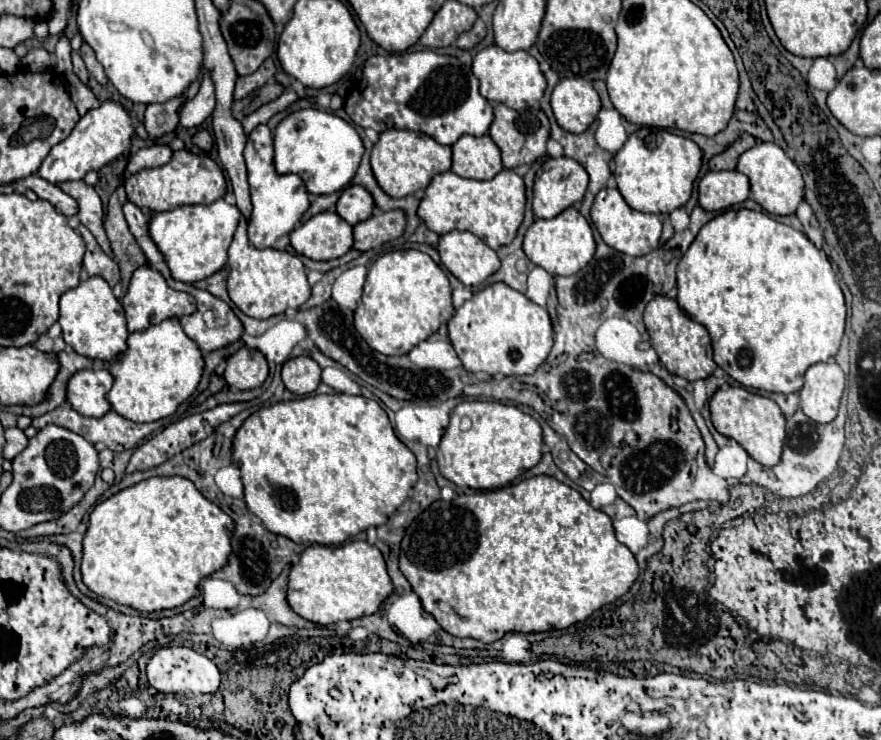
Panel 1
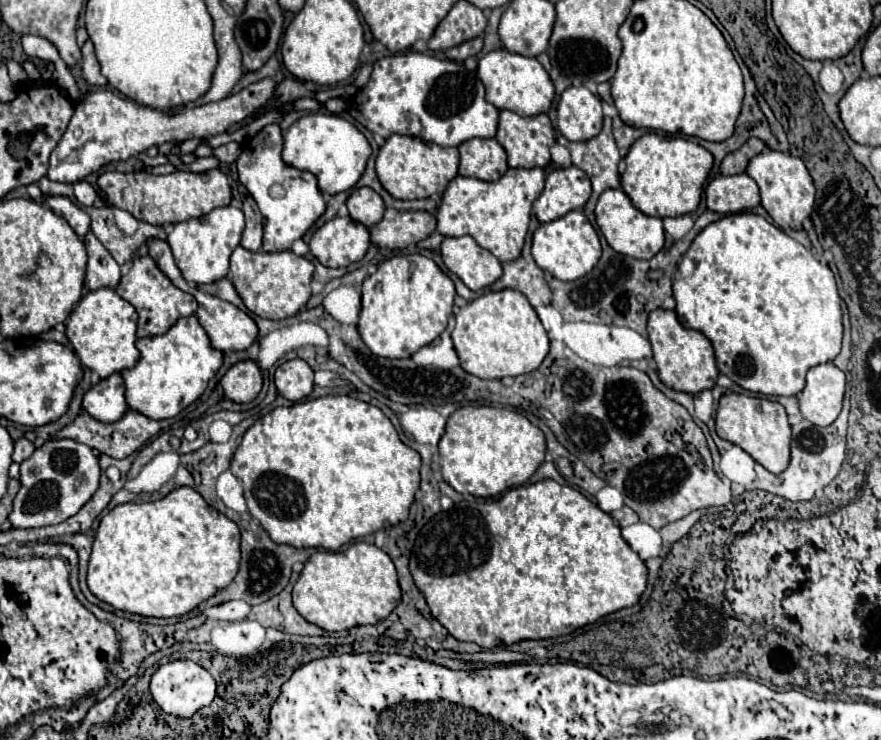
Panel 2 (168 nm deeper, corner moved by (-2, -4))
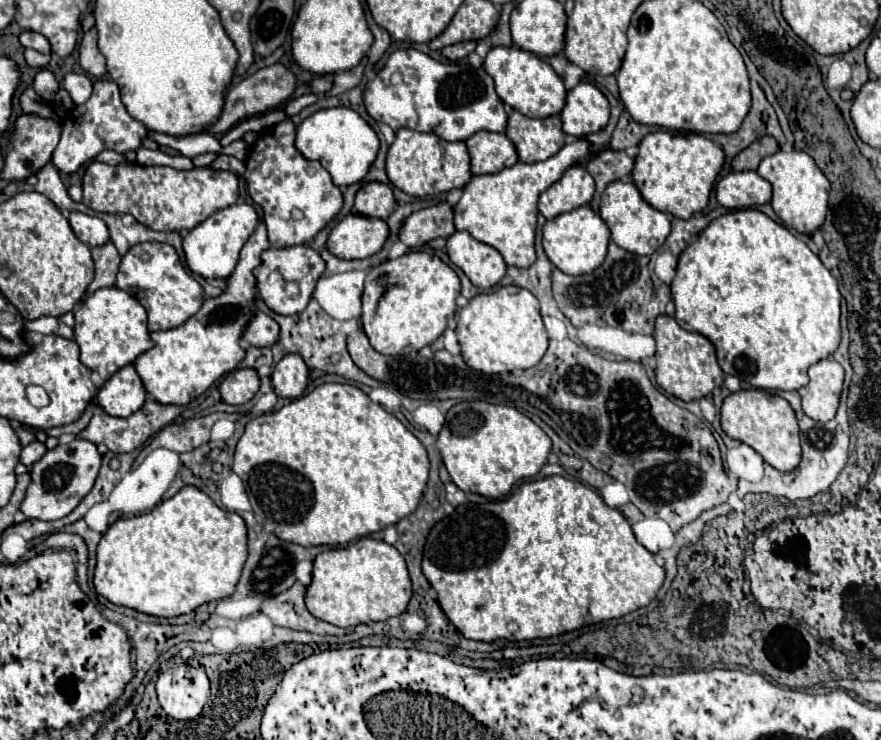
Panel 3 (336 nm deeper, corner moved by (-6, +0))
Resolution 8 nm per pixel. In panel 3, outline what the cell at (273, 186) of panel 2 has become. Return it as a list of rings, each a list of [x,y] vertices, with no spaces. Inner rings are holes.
[[[282,120],[276,126],[272,126],[270,130],[262,132],[258,142],[252,144],[246,162],[246,186],[248,186],[248,194],[250,198],[264,210],[264,224],[268,228],[268,240],[272,248],[288,248],[288,246],[296,246],[296,244],[304,244],[304,242],[312,242],[314,236],[340,212],[344,198],[340,188],[332,182],[330,174],[320,166],[320,162],[312,162],[306,160],[294,146],[294,138],[296,138],[296,126],[292,124],[292,120]]]

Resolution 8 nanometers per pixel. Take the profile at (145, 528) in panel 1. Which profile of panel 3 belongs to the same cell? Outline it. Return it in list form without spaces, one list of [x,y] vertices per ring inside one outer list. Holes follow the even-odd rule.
[[[184,486],[176,496],[160,502],[150,512],[116,520],[108,532],[102,534],[96,556],[94,588],[98,594],[112,604],[134,608],[142,614],[172,618],[192,612],[200,604],[232,596],[248,556],[246,524],[236,512],[218,508],[196,486]]]

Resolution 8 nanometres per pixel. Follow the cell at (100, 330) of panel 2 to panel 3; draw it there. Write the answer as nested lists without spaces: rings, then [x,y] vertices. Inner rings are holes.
[[[116,286],[96,290],[88,296],[82,306],[74,310],[74,318],[74,340],[80,346],[80,360],[90,370],[96,370],[102,380],[108,380],[114,372],[132,364],[142,352],[154,346],[146,328],[146,310],[130,294]]]

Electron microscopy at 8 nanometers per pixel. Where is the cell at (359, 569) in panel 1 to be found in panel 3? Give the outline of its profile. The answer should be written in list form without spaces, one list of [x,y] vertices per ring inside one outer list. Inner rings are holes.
[[[360,538],[344,548],[330,548],[316,556],[312,584],[306,588],[306,606],[316,618],[334,626],[358,626],[388,620],[406,612],[412,584],[402,554],[384,540]]]

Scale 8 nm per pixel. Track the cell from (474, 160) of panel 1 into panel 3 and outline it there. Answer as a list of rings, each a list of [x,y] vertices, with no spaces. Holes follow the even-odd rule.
[[[476,132],[466,140],[470,158],[472,158],[472,174],[494,174],[502,168],[514,166],[518,162],[518,154],[514,144],[506,134],[498,132]]]

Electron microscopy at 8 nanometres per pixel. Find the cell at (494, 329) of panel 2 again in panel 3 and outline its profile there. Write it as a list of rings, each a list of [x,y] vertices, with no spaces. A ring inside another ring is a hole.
[[[504,286],[474,296],[458,310],[456,326],[464,362],[484,374],[526,370],[540,362],[548,348],[548,334],[540,316],[538,298],[520,286]]]

